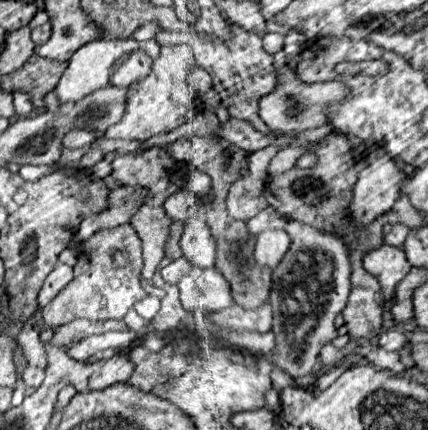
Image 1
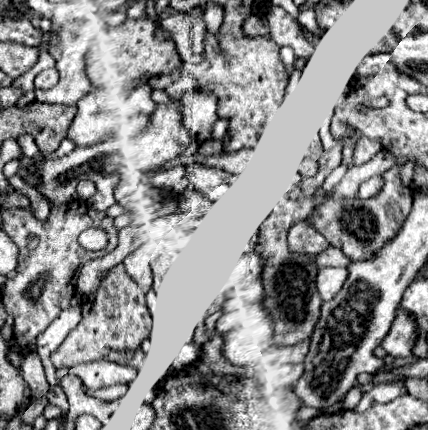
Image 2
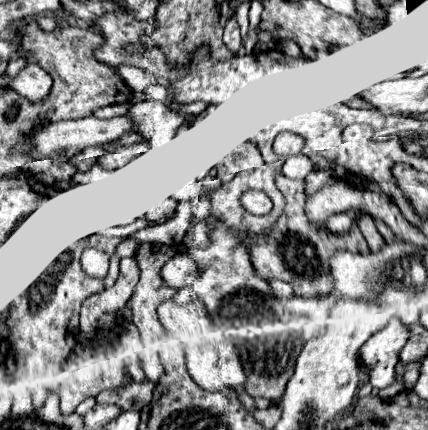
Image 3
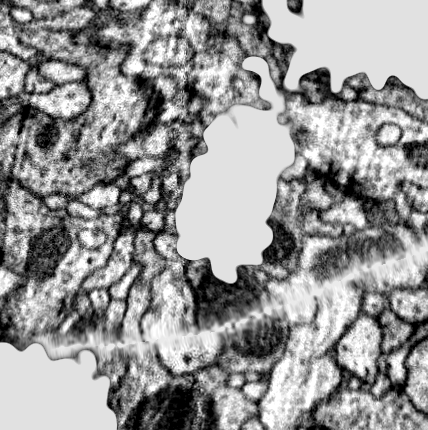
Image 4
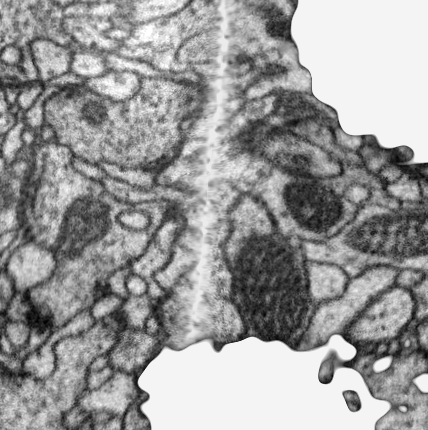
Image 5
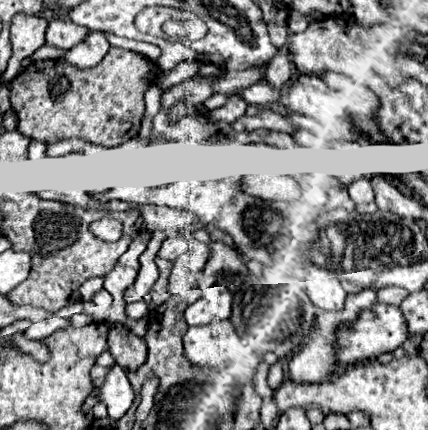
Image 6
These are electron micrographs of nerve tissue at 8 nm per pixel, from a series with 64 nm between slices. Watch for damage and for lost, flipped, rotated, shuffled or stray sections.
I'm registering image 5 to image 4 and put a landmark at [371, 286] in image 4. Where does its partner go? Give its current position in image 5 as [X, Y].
[417, 262]

